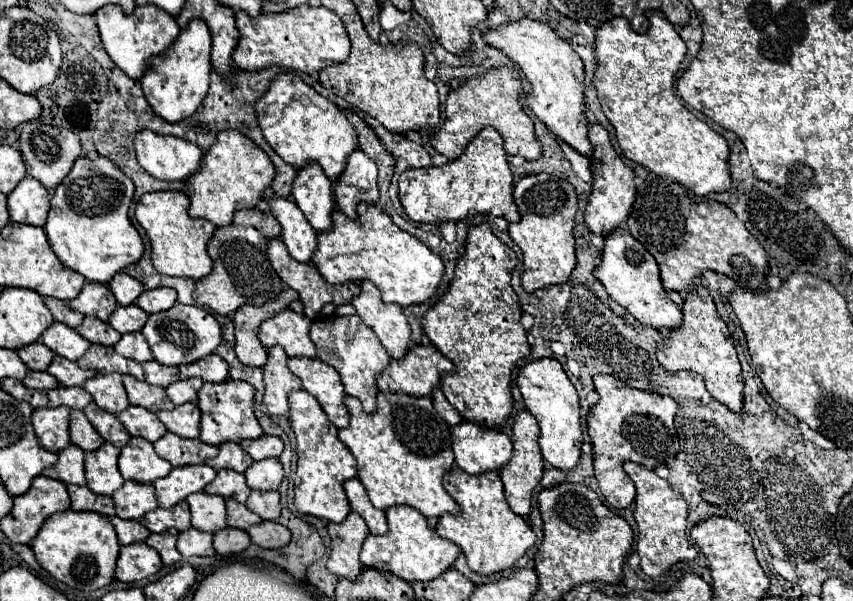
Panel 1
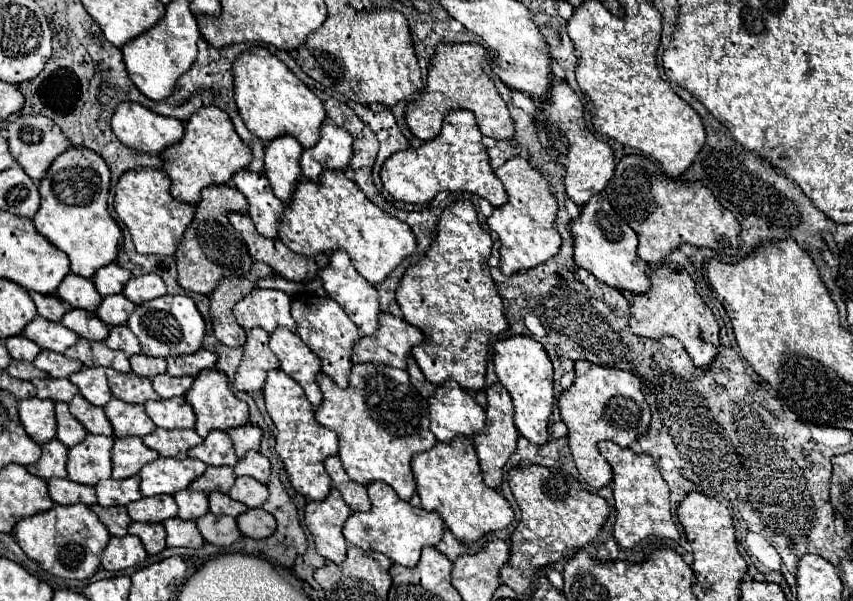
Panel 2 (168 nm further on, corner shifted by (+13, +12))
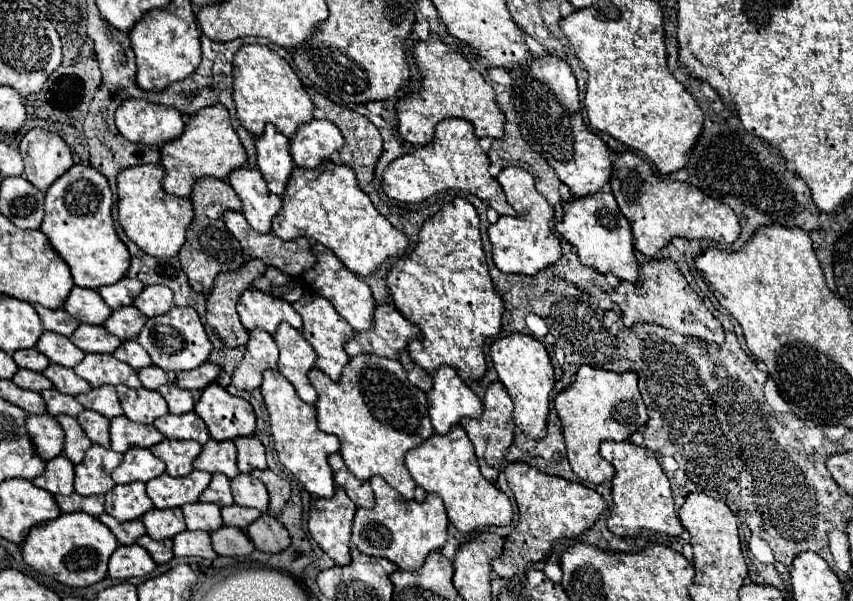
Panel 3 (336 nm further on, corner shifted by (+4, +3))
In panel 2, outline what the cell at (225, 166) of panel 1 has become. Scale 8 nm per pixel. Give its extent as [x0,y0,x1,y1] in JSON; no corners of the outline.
[161,106,251,204]

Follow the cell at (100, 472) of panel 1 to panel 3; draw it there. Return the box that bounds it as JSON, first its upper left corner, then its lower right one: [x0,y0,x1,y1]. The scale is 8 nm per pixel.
[74,445,124,497]

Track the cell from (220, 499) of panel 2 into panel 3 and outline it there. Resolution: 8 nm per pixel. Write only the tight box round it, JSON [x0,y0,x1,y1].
[222,505,262,529]

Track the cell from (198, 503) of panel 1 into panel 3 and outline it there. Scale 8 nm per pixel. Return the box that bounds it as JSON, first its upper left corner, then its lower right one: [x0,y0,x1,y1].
[182,501,224,533]

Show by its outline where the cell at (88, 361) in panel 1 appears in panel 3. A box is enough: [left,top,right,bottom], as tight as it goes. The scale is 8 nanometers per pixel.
[74,353,140,389]

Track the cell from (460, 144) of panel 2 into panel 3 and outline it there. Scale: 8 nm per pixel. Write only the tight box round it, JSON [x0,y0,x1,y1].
[382,119,514,215]

